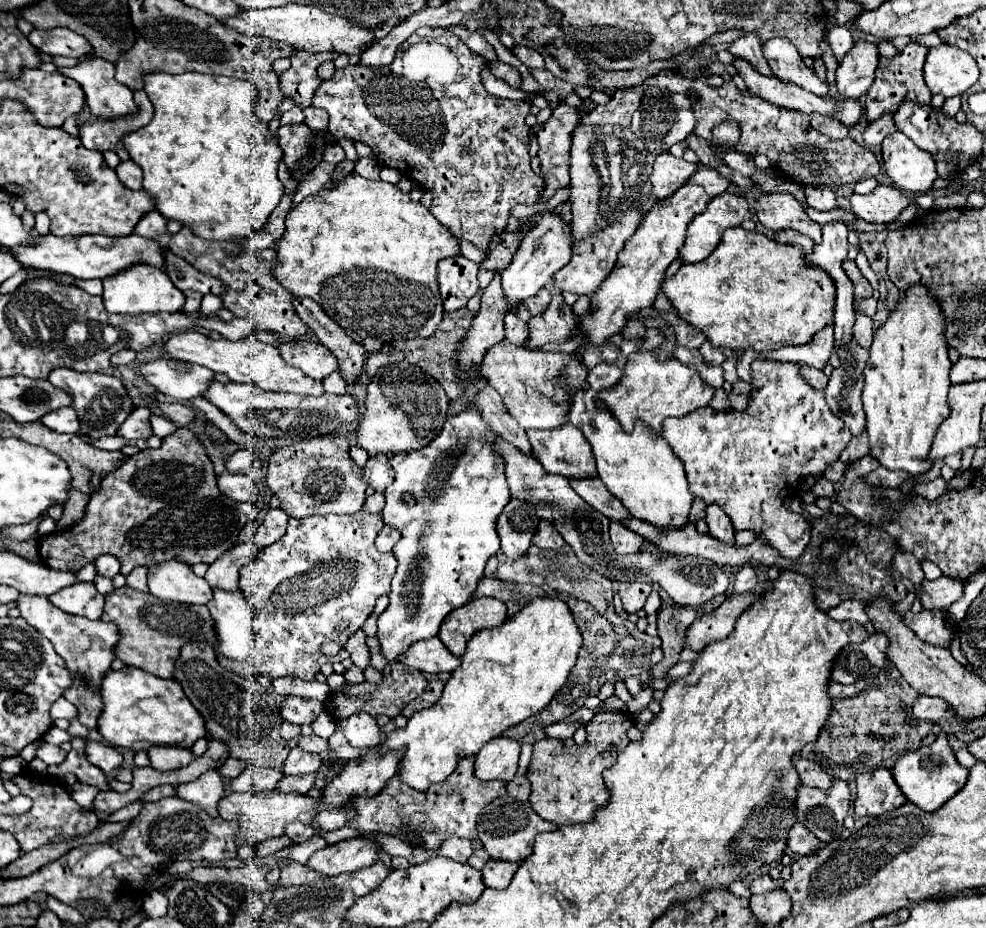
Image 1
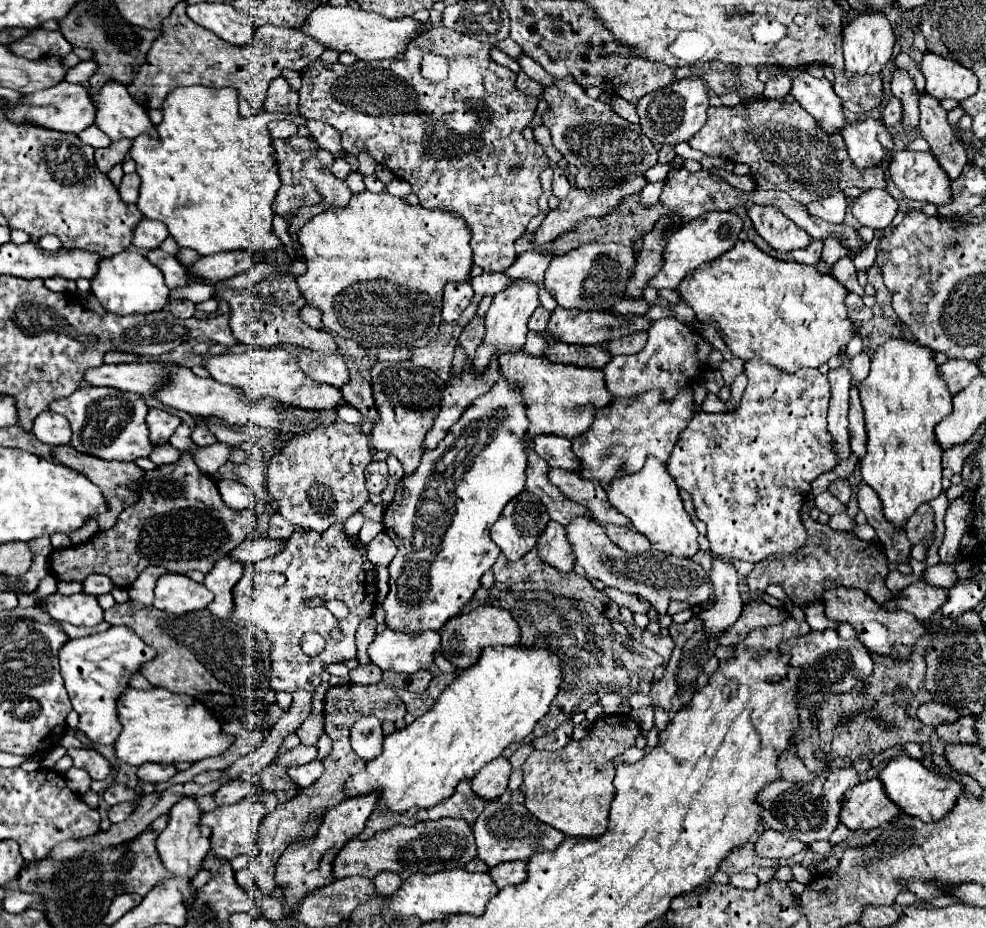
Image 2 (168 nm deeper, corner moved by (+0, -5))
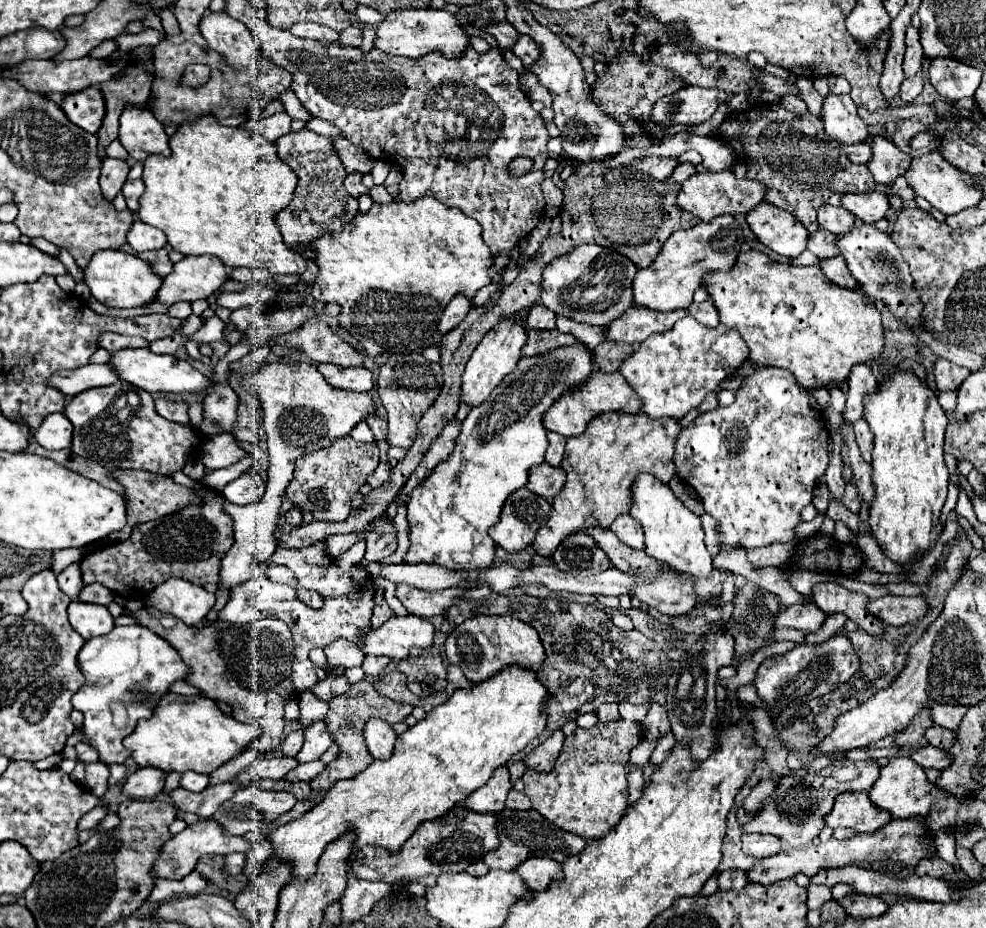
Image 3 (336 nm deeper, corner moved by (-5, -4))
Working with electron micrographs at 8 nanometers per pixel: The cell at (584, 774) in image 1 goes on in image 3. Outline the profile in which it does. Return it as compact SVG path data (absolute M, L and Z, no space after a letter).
M613 721L613 723L597 723L591 729L577 729L571 737L565 739L563 751L557 757L553 773L541 775L535 771L525 771L525 795L531 799L535 811L539 811L545 819L555 823L557 827L571 831L583 839L601 839L605 837L623 817L627 809L627 773L629 773L629 753L641 741L641 727L633 721Z

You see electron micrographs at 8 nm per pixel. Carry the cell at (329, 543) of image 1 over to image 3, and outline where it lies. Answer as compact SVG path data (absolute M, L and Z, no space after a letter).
M317 543L305 549L287 549L285 555L281 555L281 563L293 569L295 580L303 585L303 589L315 591L323 599L323 607L311 609L309 605L301 603L297 597L297 589L289 585L277 585L269 581L267 577L251 577L249 581L243 581L241 585L235 585L231 589L227 605L219 611L219 621L225 623L237 623L245 625L251 621L259 621L263 617L273 617L281 619L287 623L287 627L293 633L295 641L295 665L293 665L293 683L297 691L311 689L317 683L315 675L315 665L309 661L309 651L313 647L325 647L331 641L343 637L349 639L351 643L359 645L359 637L363 635L365 629L369 629L371 621L371 609L373 609L373 581L365 575L365 569L359 565L353 565L349 571L343 571L335 559L331 559L325 553L325 543Z

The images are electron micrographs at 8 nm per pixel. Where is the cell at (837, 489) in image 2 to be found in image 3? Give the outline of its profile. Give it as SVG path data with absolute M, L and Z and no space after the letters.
M847 483L845 487L845 495L843 495L843 501L841 501L849 511L853 513L859 513L859 507L861 507L861 497L857 493L857 487L853 483Z

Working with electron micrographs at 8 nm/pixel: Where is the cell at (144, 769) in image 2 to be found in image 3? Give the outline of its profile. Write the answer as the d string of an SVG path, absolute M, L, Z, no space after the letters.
M143 767L127 777L121 787L121 793L131 799L153 799L165 787L165 771L155 767Z

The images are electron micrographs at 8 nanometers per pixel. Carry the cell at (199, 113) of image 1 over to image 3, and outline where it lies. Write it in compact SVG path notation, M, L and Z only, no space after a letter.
M207 115L207 117L201 117L199 121L195 121L193 125L183 125L181 129L177 129L177 133L171 137L171 155L169 157L163 157L163 155L149 155L145 159L145 171L143 171L143 183L145 183L145 193L141 195L139 203L139 219L145 221L147 225L153 225L157 229L161 229L167 237L167 243L173 251L179 251L183 255L215 255L219 257L227 267L249 267L249 269L267 269L271 275L301 275L305 269L307 269L307 261L295 253L295 251L289 251L281 239L281 231L275 223L275 217L279 211L283 211L291 199L293 199L293 191L297 187L297 175L293 173L293 169L289 169L289 165L285 165L279 157L277 157L277 149L273 143L265 141L263 137L251 133L251 131L245 131L245 129L237 129L237 127L223 127L217 123L215 117Z

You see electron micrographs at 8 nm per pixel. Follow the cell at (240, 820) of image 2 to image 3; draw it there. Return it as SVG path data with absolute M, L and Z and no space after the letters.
M201 819L199 823L195 825L189 825L185 831L181 831L177 837L173 837L171 841L167 841L163 847L161 847L161 853L155 861L155 879L183 879L187 877L197 861L205 855L229 855L229 853L249 853L251 849L251 843L245 839L245 837L227 837L225 831L221 829L219 823L211 821L211 819Z

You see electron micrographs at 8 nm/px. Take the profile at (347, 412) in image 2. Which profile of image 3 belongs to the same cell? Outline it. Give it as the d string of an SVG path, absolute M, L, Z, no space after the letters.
M365 421L359 423L359 425L351 431L351 437L357 439L359 443L371 443L371 441L373 441L373 433L371 433L371 429L369 429L369 425L367 425Z

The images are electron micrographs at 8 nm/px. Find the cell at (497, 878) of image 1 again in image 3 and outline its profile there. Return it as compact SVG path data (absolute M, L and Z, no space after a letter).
M531 857L521 867L517 867L517 873L533 891L545 891L551 881L563 879L561 865L549 857Z

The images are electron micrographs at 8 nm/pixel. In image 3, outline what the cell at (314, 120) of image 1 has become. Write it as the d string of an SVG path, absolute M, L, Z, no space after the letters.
M335 139L333 141L337 147L337 153L347 169L347 173L357 171L357 173L369 173L373 169L375 159L369 157L369 153L365 153L361 147L355 147L351 141L347 139Z

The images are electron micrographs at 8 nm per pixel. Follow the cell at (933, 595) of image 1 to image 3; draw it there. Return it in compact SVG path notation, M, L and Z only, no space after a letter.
M885 595L867 601L867 611L881 619L883 625L905 625L921 619L927 611L927 603L921 597L893 597Z

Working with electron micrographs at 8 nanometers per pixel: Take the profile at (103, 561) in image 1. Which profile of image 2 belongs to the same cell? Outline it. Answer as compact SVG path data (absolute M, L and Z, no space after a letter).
M92 574L84 580L84 592L86 594L92 594L92 596L100 596L104 592L110 592L114 586L112 586L112 580L104 574Z

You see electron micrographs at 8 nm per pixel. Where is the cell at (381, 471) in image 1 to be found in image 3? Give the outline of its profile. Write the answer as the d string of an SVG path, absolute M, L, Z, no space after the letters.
M379 463L379 467L367 477L367 483L371 485L371 487L379 487L379 485L383 485L387 479L389 479L389 463Z

